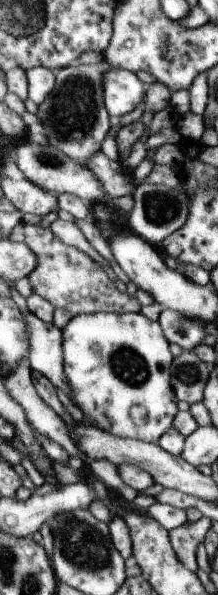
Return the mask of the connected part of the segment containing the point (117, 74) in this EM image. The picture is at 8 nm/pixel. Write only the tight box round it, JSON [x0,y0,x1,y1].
[104,67,147,117]

